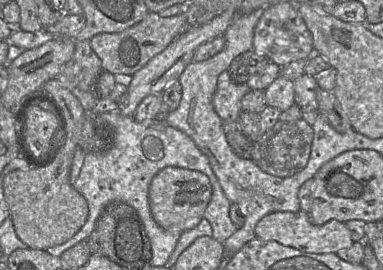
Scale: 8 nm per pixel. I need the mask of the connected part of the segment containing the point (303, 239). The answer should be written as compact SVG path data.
M302 210L274 212L264 216L255 227L255 235L257 239L276 241L284 246L314 254L336 254L342 249L350 248L354 243L349 229L343 222L330 220L323 225L316 225L311 222L309 214Z

